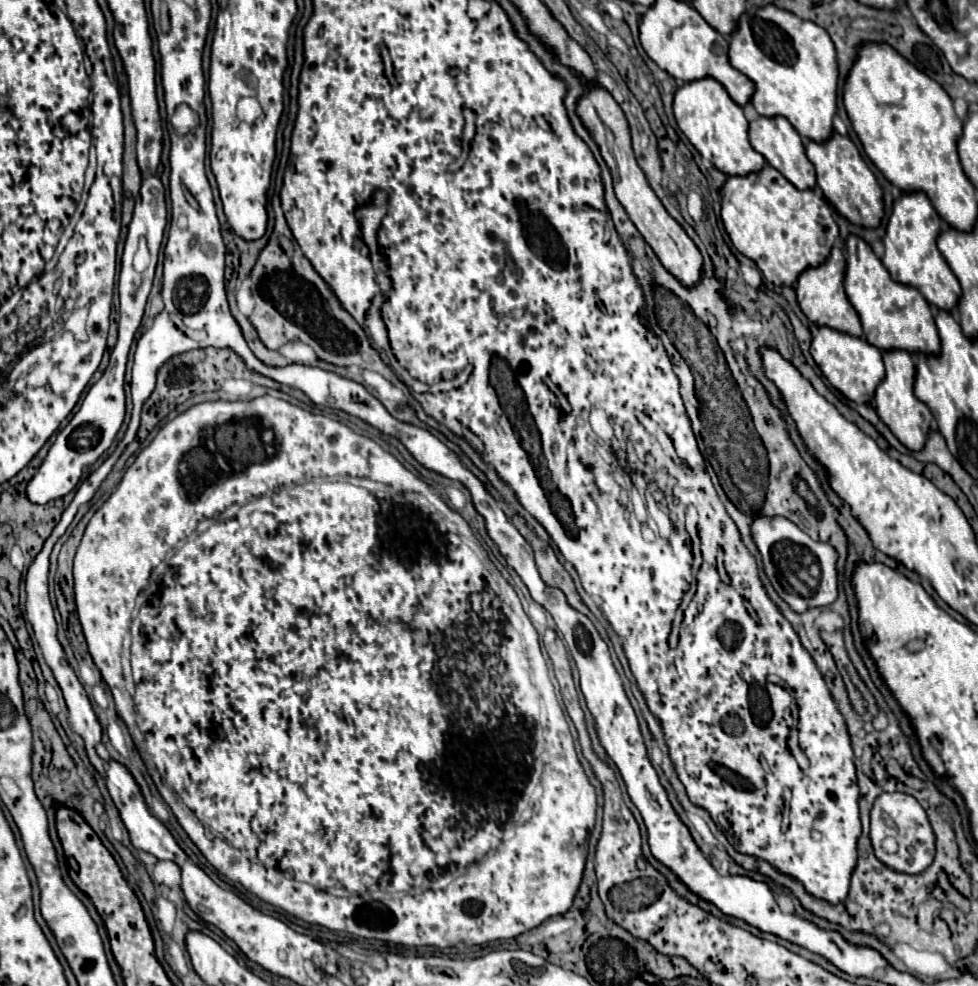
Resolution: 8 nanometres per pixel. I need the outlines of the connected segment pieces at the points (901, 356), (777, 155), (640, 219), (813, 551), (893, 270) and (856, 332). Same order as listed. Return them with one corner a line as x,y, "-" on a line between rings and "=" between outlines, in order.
884,350
882,352
884,366
886,366
886,376
878,384
874,402
876,402
876,412
880,420
894,432
894,436
908,448
908,450
920,450
926,442
926,436
930,432
930,422
932,414
926,404
922,404
914,396
914,360
906,350
=
758,116
756,120
750,122
750,144
754,146
756,152
760,152
766,162
776,168
788,182
792,182
798,190
814,188
816,186
816,174
814,174
814,164
806,158
802,138
794,130
794,126
784,118
784,116
=
592,86
588,90
588,94
580,98
578,114
580,114
582,122
586,124
586,128
592,132
596,144
600,146
602,158
610,166
616,196
618,196
620,204
626,208
626,212
628,212
630,220
634,222
634,226
640,230
644,240
652,246
652,250
656,252
662,266
682,286
686,286
686,288
698,286
700,280
702,280
702,272
704,272
702,254
700,254
698,246
692,242
692,238
684,232
684,228
666,212
666,208
662,206
662,202
658,200
658,196
650,188
642,168
638,166
638,162
634,158
632,144
630,144
630,130
628,130
628,122
624,118
622,108
616,104
616,100
604,88
=
782,516
756,518
752,522
752,534
762,554
766,576
770,578
780,598
786,600
794,612
804,612
816,606
830,606
838,598
838,552
830,544
812,540
794,522
=
902,192
900,198
892,204
892,214
886,224
884,234
884,258
882,264
890,272
896,282
914,286
922,292
922,296
942,310
952,310
960,298
960,284
946,260
936,246
936,236
940,234
942,220
934,210
932,202
924,192
=
834,246
830,256
820,266
806,268
798,276
798,282
794,286
794,290
798,294
798,304
800,304
802,312
806,314
806,318
814,324
828,326
828,328
846,332
850,336
864,336
862,326
860,326
860,318
858,318
856,310
852,308
852,304
848,302
846,292
844,292
844,268
846,268
844,252
842,252
842,248

